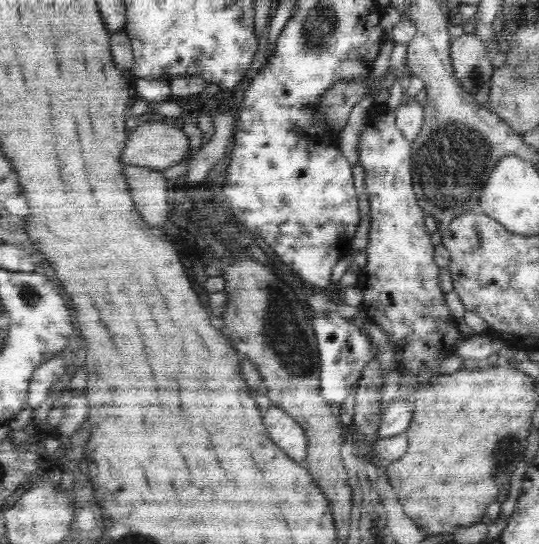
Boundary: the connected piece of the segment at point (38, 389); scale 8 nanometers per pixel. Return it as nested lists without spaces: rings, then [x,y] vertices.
[[[56,355],[50,357],[46,362],[43,362],[33,370],[29,382],[27,406],[35,409],[48,398],[50,387],[64,372],[64,367],[64,358],[61,355]]]

